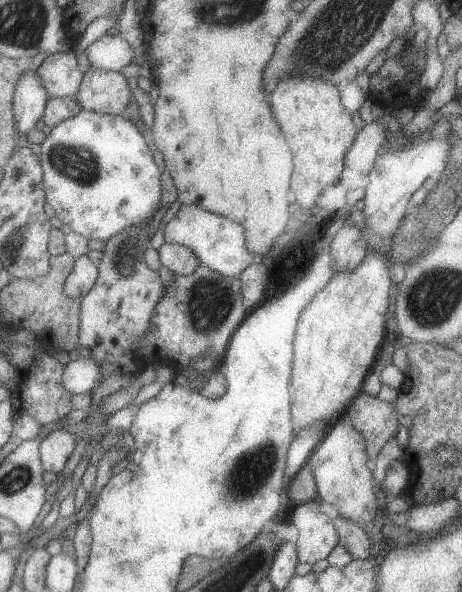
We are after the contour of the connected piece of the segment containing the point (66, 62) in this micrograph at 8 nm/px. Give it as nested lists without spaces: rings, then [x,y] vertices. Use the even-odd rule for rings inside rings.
[[[74,50],[61,51],[47,55],[47,58],[43,60],[37,70],[43,86],[47,89],[50,97],[66,97],[67,95],[75,97],[84,75],[81,70],[79,70]]]

